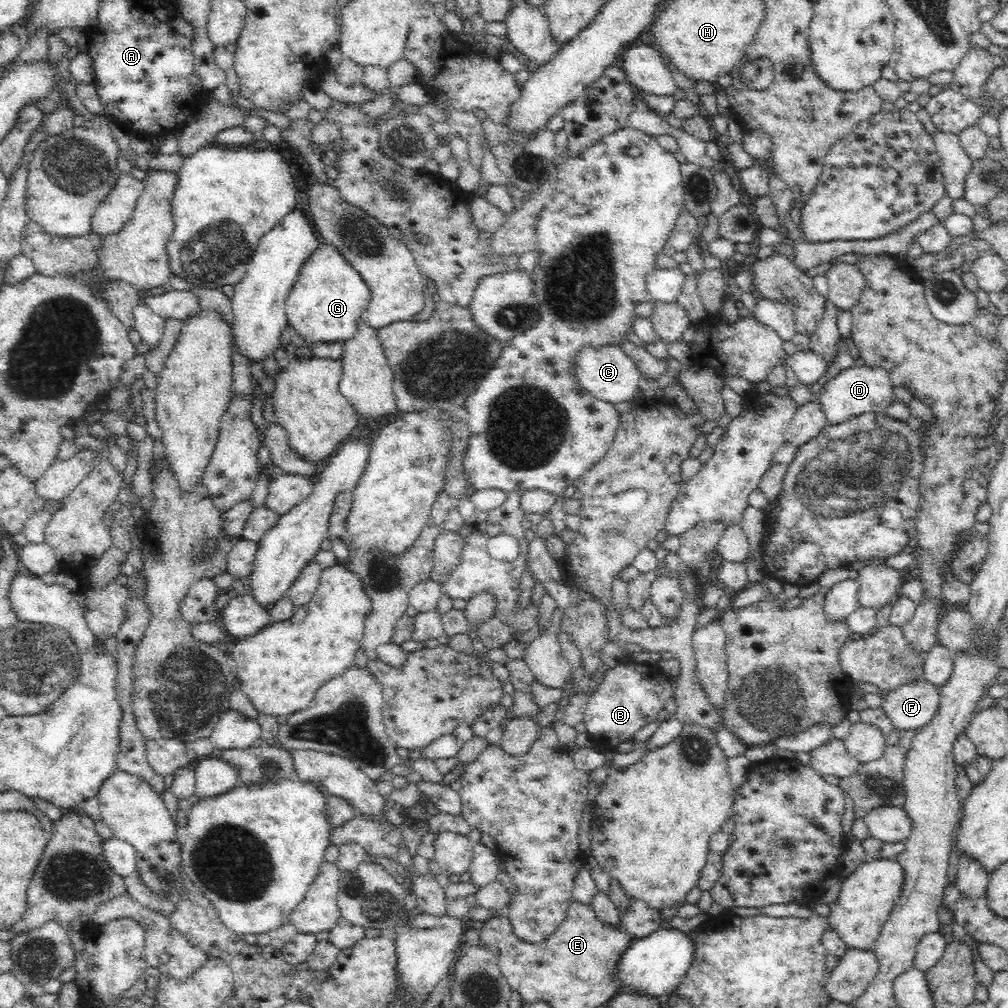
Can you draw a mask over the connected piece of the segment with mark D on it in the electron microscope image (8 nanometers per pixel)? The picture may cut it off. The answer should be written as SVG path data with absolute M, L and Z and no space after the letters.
M853 365L823 384L822 392L818 394L816 400L826 415L828 425L835 425L853 416L861 415L863 412L873 412L876 416L884 414L894 400L897 400L893 388L890 377L883 368Z

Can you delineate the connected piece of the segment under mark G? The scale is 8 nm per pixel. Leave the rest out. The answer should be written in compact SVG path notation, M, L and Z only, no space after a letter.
M318 245L306 259L298 278L287 295L285 309L287 323L311 344L318 342L345 342L354 337L358 319L366 310L371 294L366 283L350 268L335 248Z

